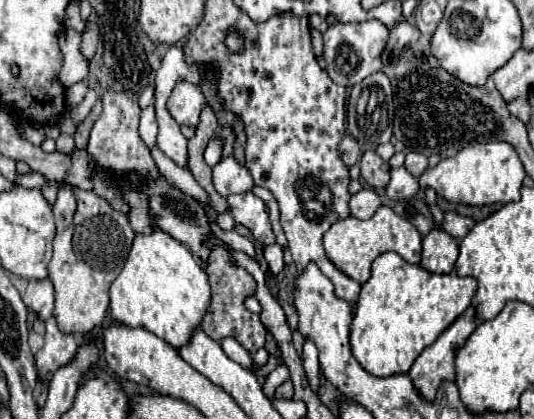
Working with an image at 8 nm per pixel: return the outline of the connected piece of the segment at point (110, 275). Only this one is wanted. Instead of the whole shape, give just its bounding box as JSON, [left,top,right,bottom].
[49,189,135,333]

